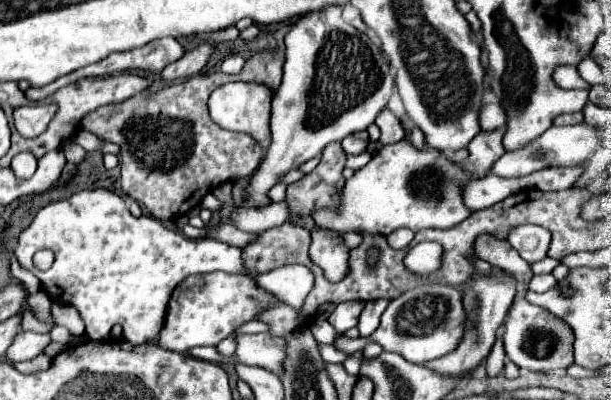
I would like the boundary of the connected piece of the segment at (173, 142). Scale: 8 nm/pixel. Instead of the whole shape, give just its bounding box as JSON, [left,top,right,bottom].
[80,51,282,221]

